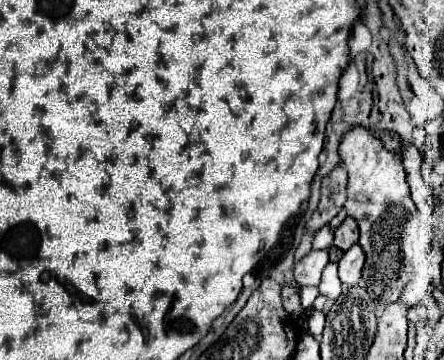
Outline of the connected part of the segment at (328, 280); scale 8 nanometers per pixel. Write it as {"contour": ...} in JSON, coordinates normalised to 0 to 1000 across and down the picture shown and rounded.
{"contour":[[[741,733],[732,750],[727,750],[727,767],[723,767],[723,789],[718,789],[718,811],[732,817],[736,828],[755,828],[768,817],[768,778],[759,767],[759,733]]]}

